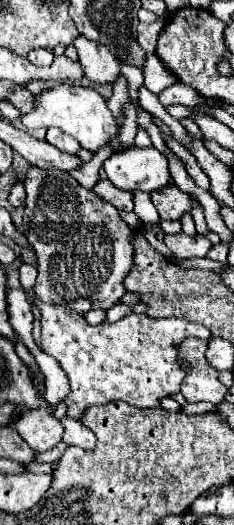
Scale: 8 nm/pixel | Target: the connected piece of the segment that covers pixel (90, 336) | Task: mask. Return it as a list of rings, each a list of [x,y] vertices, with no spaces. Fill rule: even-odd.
[[[21,263],[19,273],[23,289],[43,313],[41,351],[57,359],[69,379],[71,391],[63,403],[67,405],[67,415],[75,419],[79,419],[79,415],[83,415],[83,411],[91,405],[105,405],[117,399],[139,409],[159,407],[161,399],[179,393],[183,381],[183,371],[175,367],[175,349],[179,343],[185,337],[207,339],[211,335],[207,327],[187,319],[153,319],[137,313],[131,313],[115,323],[91,327],[81,315],[63,307],[49,307],[35,299],[33,283],[37,279],[37,265]]]

